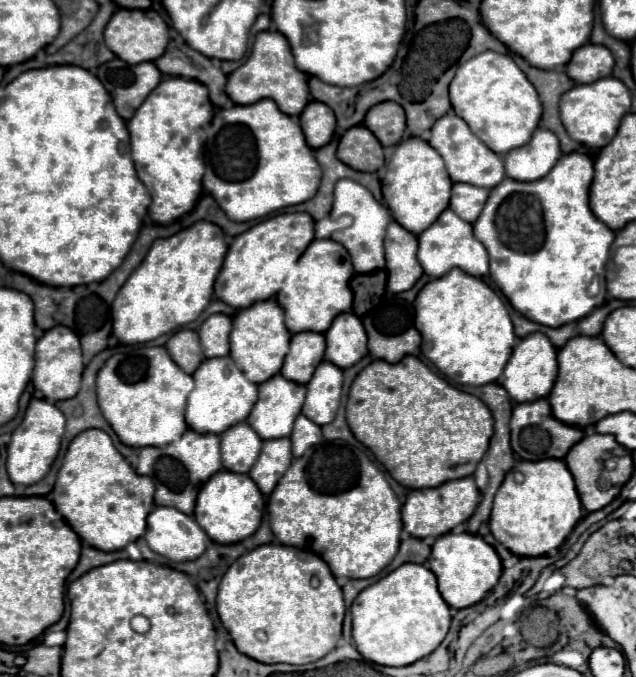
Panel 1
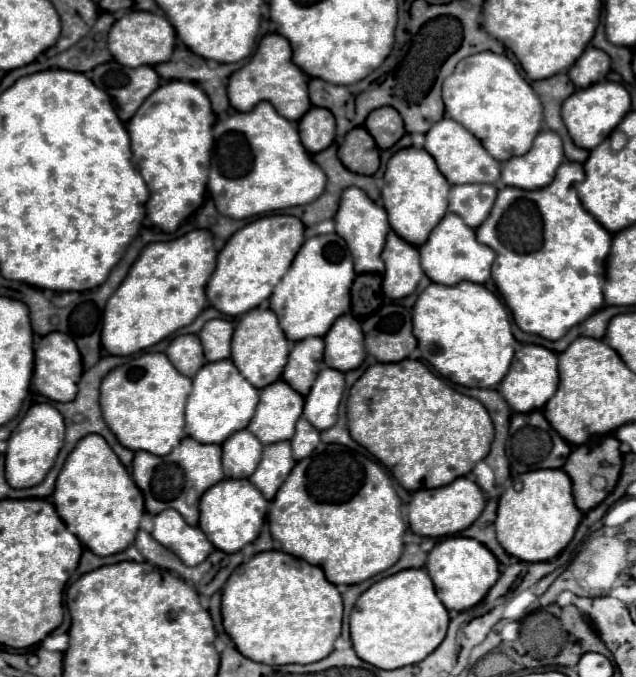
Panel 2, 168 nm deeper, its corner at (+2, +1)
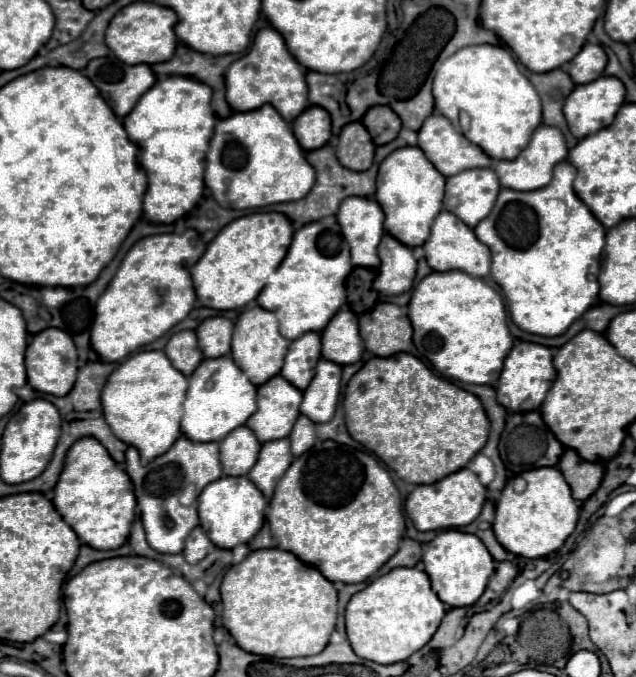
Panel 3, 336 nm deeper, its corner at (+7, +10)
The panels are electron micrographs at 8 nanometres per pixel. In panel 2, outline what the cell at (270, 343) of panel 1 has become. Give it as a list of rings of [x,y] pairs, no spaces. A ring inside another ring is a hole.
[[[256,307],[254,311],[248,311],[236,321],[230,359],[256,389],[262,389],[282,377],[288,353],[290,341],[284,337],[284,331],[280,329],[274,311],[270,311],[268,307]]]

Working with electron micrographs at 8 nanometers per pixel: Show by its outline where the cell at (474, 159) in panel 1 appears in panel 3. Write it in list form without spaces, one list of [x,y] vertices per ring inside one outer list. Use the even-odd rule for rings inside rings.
[[[437,112],[423,122],[419,130],[419,148],[443,176],[453,176],[477,166],[491,166],[491,158],[457,132],[449,118]]]

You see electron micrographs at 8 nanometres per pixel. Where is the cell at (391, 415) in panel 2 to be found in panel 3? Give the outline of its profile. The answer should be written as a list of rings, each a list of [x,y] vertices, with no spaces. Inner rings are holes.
[[[405,352],[395,354],[393,358],[371,358],[371,360],[349,380],[349,384],[347,384],[347,388],[345,388],[343,400],[338,404],[338,407],[339,406],[343,409],[345,426],[347,430],[349,430],[349,434],[351,434],[357,442],[361,442],[367,450],[371,450],[377,458],[381,458],[401,480],[405,480],[405,482],[409,482],[409,484],[433,484],[433,482],[445,478],[447,474],[453,474],[453,472],[465,468],[465,464],[485,446],[487,434],[489,434],[489,418],[487,418],[487,414],[485,414],[485,410],[483,410],[483,406],[481,406],[481,402],[479,402],[479,398],[477,398],[475,394],[471,394],[471,392],[467,392],[467,390],[463,390],[463,388],[459,388],[459,386],[455,386],[453,382],[438,376],[431,368],[423,364],[419,358],[415,358],[415,356],[411,356],[411,354],[405,354]]]

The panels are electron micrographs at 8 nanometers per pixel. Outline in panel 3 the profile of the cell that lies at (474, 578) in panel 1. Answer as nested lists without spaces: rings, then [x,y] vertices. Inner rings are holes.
[[[443,530],[431,542],[423,544],[423,564],[431,578],[431,588],[451,608],[471,606],[485,590],[489,576],[495,572],[495,560],[475,534],[459,530]]]

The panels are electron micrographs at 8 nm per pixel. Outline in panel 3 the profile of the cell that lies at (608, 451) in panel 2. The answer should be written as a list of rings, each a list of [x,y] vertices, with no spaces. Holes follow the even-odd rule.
[[[565,450],[561,462],[557,464],[563,478],[569,482],[573,490],[573,498],[585,502],[603,480],[603,462],[583,462],[575,450]]]

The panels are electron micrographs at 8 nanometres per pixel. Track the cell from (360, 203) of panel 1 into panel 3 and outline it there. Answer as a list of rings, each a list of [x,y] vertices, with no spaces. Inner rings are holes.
[[[345,198],[337,212],[343,236],[351,246],[351,262],[355,266],[377,268],[377,246],[383,230],[383,210],[373,198]]]

